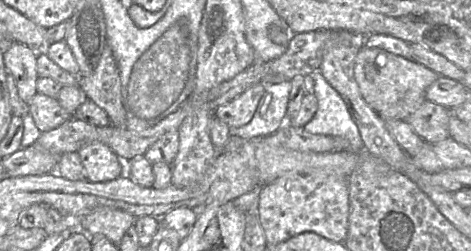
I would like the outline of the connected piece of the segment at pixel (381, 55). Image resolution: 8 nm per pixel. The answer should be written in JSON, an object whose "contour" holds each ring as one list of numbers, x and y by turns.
{"contour":[[363,45,355,58,354,77,365,101,383,120,407,120,426,100,426,89,439,74,414,60]]}

